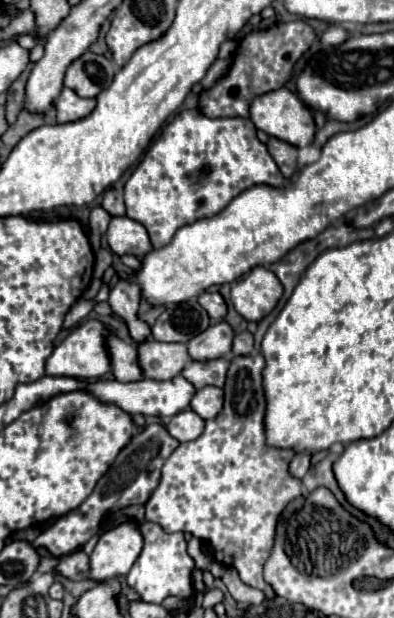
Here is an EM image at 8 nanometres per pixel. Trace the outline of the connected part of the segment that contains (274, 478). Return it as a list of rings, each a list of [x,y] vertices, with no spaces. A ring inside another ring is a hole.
[[[263,355],[231,357],[231,367],[227,373],[225,407],[215,417],[205,421],[205,431],[201,437],[181,443],[171,457],[165,461],[161,471],[161,481],[145,503],[145,519],[157,523],[167,533],[185,531],[197,539],[209,541],[213,547],[215,561],[225,567],[235,567],[241,581],[265,593],[265,599],[275,597],[273,587],[263,579],[263,567],[273,549],[273,537],[277,529],[277,519],[285,511],[289,501],[301,497],[301,479],[289,473],[289,463],[293,459],[291,449],[269,447],[265,443],[265,391],[263,391]]]

